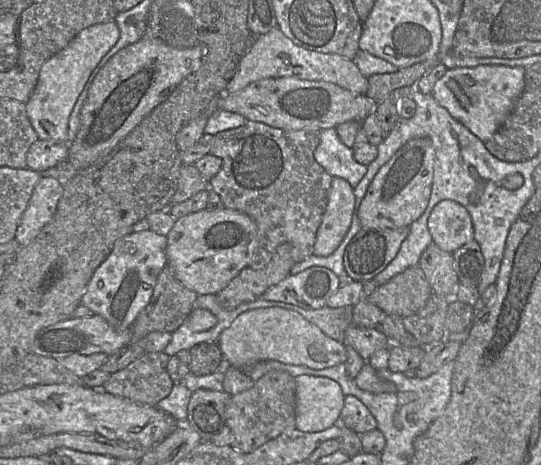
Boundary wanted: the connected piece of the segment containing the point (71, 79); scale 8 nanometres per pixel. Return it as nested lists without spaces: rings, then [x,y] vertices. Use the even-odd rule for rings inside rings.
[[[114,20],[89,26],[89,27],[81,30],[64,49],[62,49],[60,52],[53,55],[42,65],[40,72],[39,72],[38,81],[35,86],[35,89],[34,89],[33,93],[31,94],[30,98],[28,99],[28,101],[25,103],[25,108],[26,108],[28,119],[30,121],[33,129],[37,133],[38,139],[56,141],[56,142],[66,142],[67,141],[68,120],[69,120],[70,113],[74,107],[74,104],[76,103],[78,96],[82,93],[82,91],[83,91],[84,87],[87,85],[87,83],[88,82],[91,83],[93,78],[95,77],[95,75],[92,75],[90,77],[91,73],[96,69],[96,67],[98,66],[98,64],[101,61],[101,59],[103,58],[103,56],[116,44],[116,42],[119,39],[119,36],[120,36],[120,31],[119,31],[117,24],[114,22]]]

